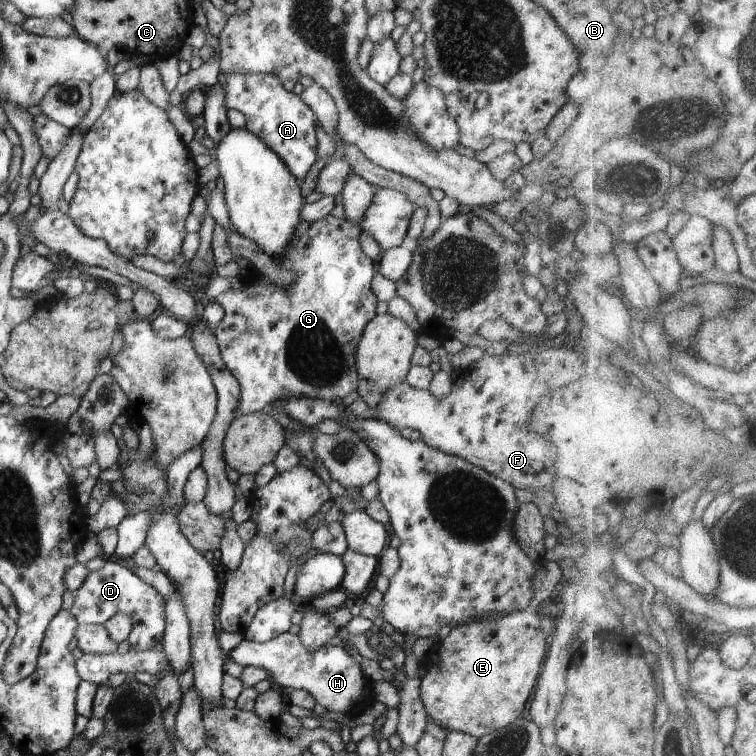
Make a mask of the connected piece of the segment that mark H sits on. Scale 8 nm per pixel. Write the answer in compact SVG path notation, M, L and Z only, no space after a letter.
M287 631L264 643L244 639L229 653L229 658L242 667L268 670L272 680L282 688L308 692L316 700L319 709L326 712L356 716L376 702L372 690L373 681L363 674L361 664L342 647L332 646L331 641L319 650L309 652L297 635Z

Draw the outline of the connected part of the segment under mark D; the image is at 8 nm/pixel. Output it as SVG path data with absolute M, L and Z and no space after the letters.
M106 558L106 564L96 570L89 572L84 585L74 593L74 606L69 614L76 618L80 625L104 625L117 613L127 613L132 616L133 630L129 635L130 645L137 651L150 651L163 638L165 632L165 599L150 585L136 576L133 569L126 562L114 558Z

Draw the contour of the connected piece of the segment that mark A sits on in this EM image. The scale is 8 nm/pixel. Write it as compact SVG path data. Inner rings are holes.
M226 74L225 106L236 109L246 117L247 130L276 152L296 179L305 178L316 162L316 120L312 110L296 94L287 92L282 80L272 74Z

